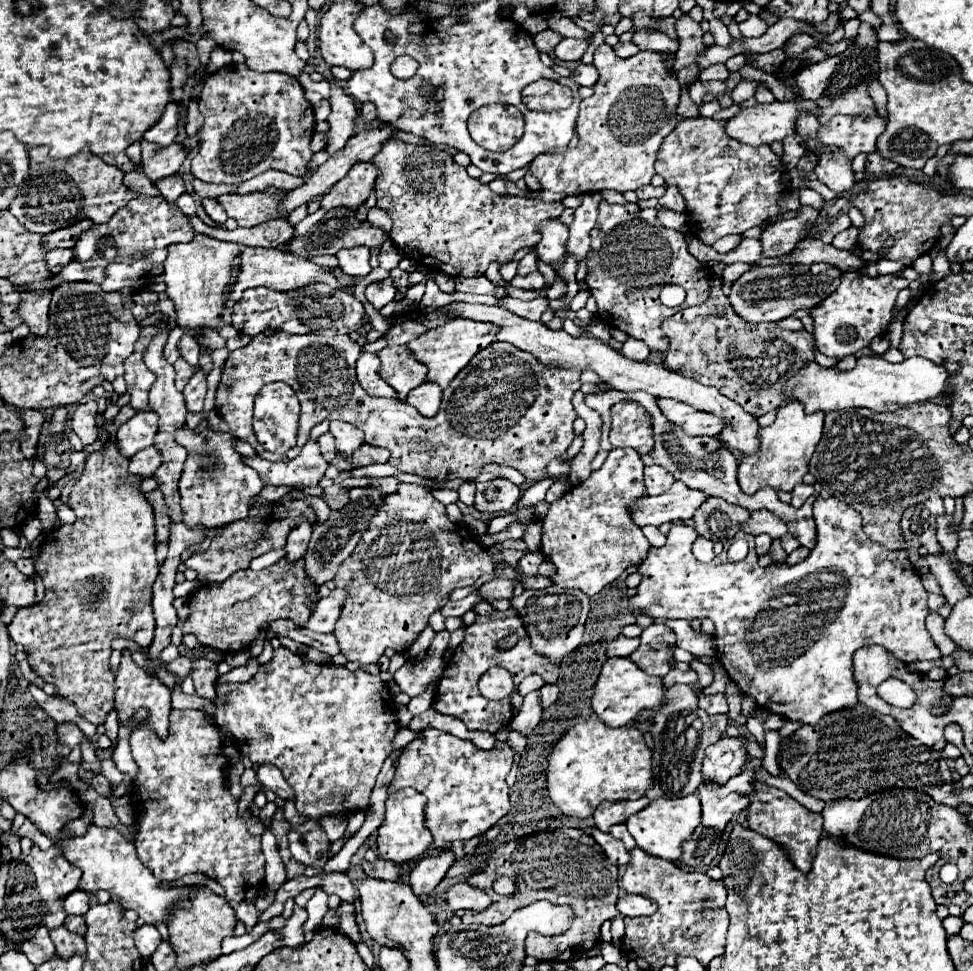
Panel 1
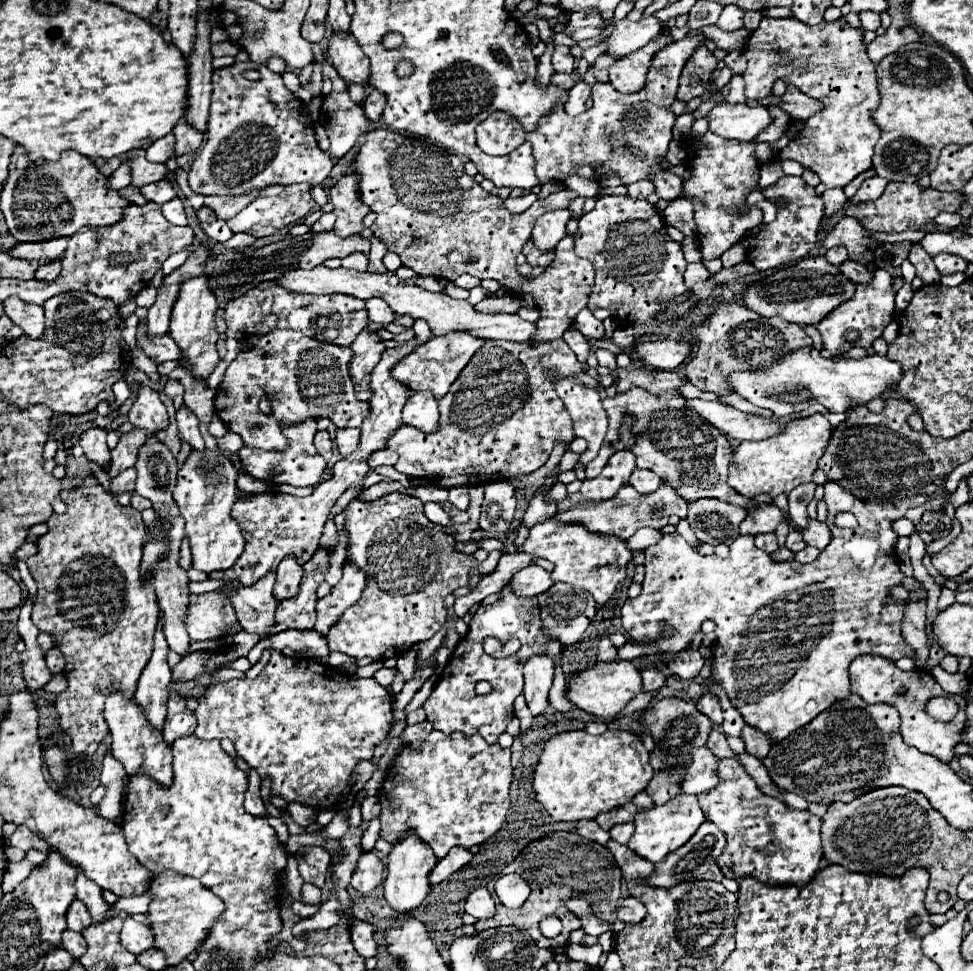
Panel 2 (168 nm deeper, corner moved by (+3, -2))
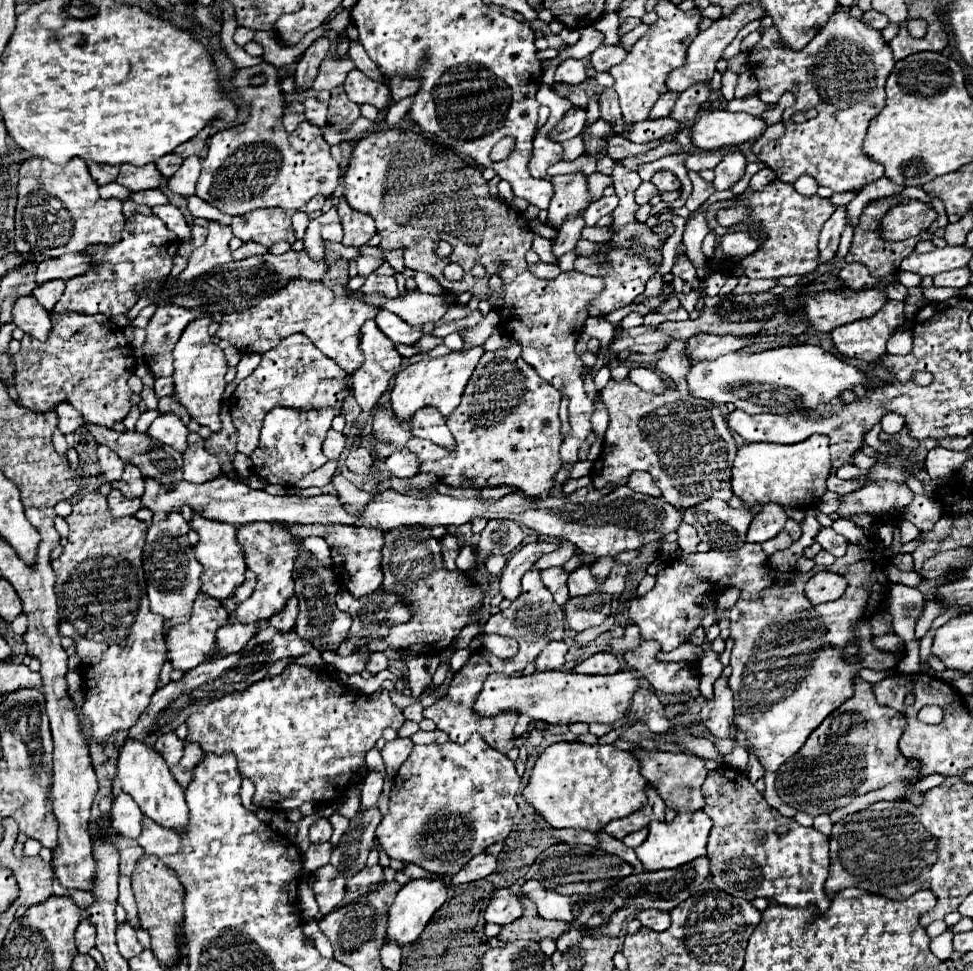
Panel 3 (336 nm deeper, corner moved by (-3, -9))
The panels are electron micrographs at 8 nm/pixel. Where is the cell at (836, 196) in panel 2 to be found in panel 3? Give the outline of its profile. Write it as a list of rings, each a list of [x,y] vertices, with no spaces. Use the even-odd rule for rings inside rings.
[[[840,206],[840,208],[836,208],[836,212],[830,216],[830,220],[824,224],[824,228],[820,232],[820,244],[818,244],[820,264],[826,264],[828,260],[832,260],[836,256],[844,226],[846,226],[846,208]]]

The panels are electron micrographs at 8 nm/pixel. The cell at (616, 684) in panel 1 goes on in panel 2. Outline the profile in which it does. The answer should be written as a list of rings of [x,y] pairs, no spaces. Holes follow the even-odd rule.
[[[610,661],[610,663],[596,663],[594,667],[574,677],[568,685],[566,695],[578,709],[598,719],[616,719],[640,691],[642,691],[642,679],[638,669],[630,661]]]

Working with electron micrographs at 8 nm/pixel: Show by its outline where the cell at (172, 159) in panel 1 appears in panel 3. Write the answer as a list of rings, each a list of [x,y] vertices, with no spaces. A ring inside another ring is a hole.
[[[150,162],[148,166],[120,166],[120,174],[116,176],[114,182],[126,186],[128,190],[150,190],[150,188],[158,188],[160,186],[160,172],[156,168],[154,162]]]

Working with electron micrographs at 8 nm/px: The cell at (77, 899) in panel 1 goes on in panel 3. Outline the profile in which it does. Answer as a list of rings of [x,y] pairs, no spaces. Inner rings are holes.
[[[82,920],[78,930],[76,930],[78,952],[80,954],[88,954],[94,948],[94,938],[96,938],[96,928],[88,920]]]

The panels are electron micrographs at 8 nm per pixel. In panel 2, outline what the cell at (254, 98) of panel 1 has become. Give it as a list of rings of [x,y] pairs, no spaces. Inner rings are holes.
[[[244,61],[214,69],[212,87],[208,137],[188,173],[194,193],[242,195],[276,183],[320,185],[330,175],[332,161],[314,139],[310,111],[286,89],[282,75],[270,71],[266,65]],[[248,69],[258,69],[260,79],[246,79],[244,71]]]

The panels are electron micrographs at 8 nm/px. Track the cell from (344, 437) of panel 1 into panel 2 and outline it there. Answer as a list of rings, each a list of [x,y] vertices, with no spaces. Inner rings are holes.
[[[336,429],[336,445],[344,457],[348,457],[358,447],[358,441],[360,429]]]

